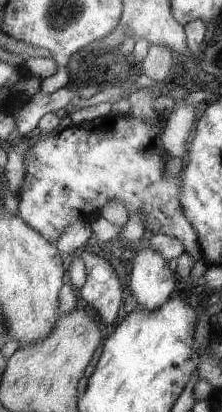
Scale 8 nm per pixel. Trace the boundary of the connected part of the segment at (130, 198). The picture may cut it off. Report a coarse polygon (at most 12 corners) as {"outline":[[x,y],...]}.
{"outline":[[164,117],[72,124],[24,154],[18,215],[56,244],[109,201],[204,259]]}

